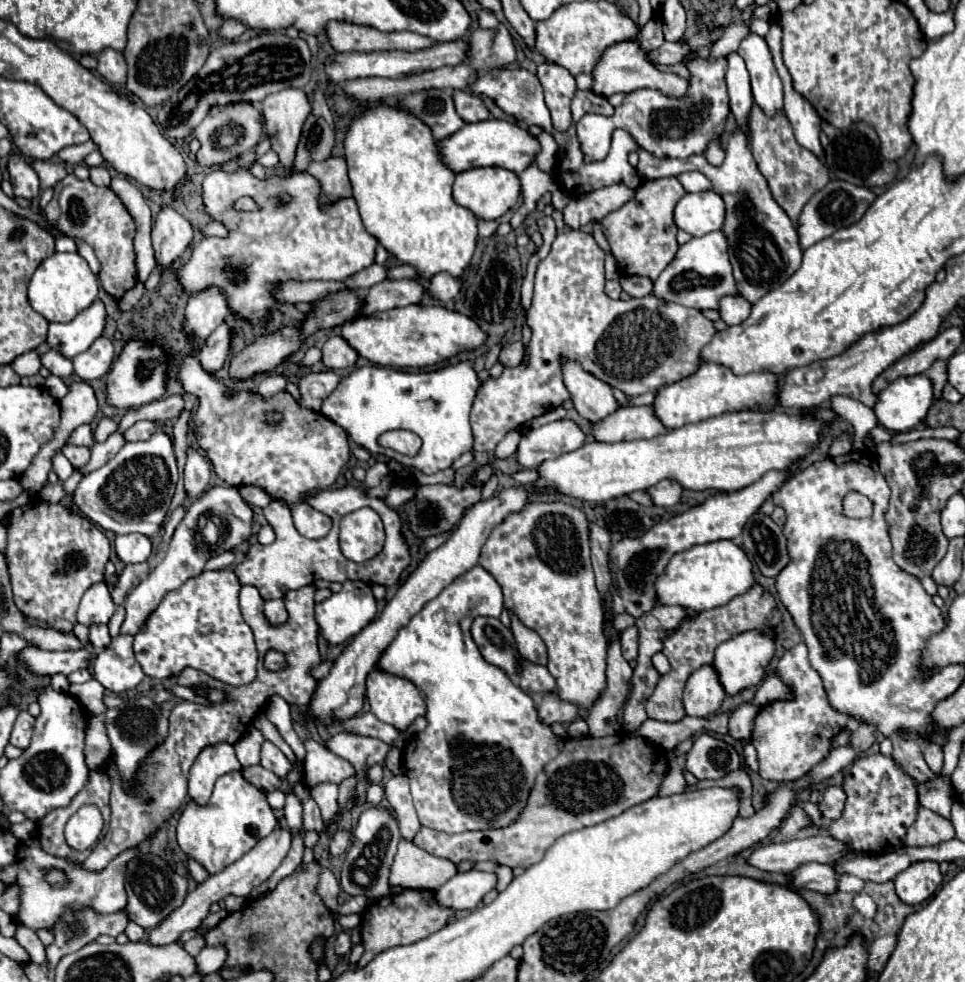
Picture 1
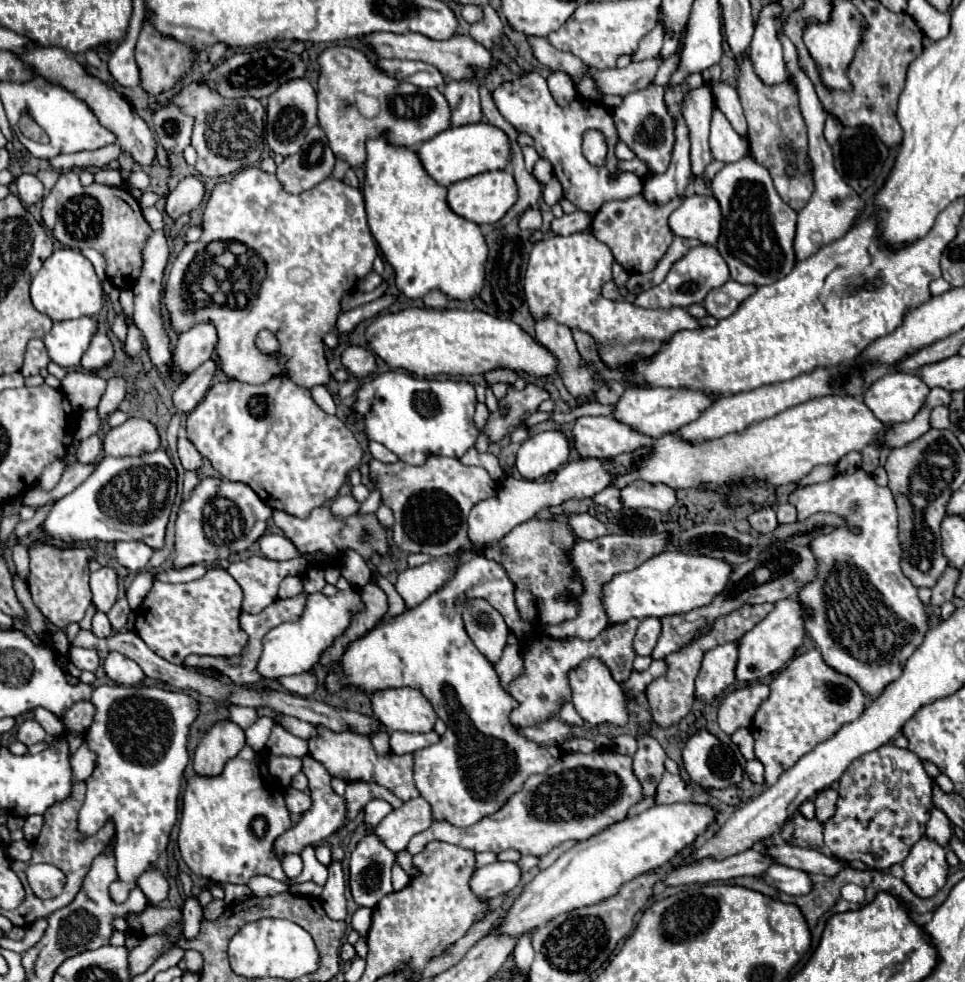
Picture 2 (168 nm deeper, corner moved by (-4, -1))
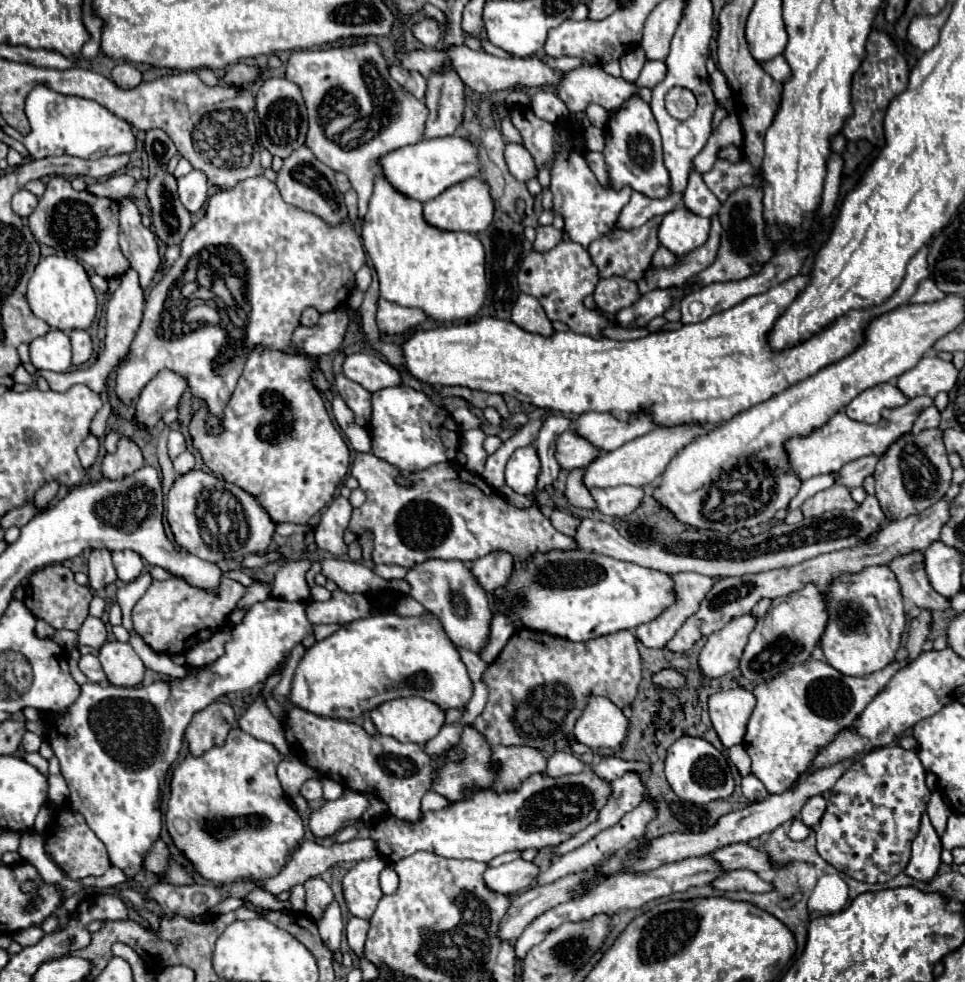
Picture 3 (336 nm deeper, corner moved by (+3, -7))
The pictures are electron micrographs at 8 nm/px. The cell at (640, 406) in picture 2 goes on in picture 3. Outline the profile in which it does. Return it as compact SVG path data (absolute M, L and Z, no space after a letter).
M591 412L581 414L573 426L573 432L579 438L591 442L603 454L617 450L625 442L631 442L651 430L655 430L655 426L651 426L651 418L647 418L647 414L639 414L635 422L619 422L617 418L611 418L611 414Z

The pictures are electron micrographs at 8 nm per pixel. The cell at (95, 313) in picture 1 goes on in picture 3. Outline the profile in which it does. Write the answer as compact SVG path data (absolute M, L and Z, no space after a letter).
M51 330L29 344L29 358L35 368L67 372L71 366L71 342L61 330Z

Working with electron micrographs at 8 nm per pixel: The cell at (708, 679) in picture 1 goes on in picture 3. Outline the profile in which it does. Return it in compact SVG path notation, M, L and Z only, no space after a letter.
M743 614L739 618L733 618L721 630L713 632L699 654L699 666L703 676L719 678L735 670L747 644L747 636L755 628L755 624L757 618L753 614Z

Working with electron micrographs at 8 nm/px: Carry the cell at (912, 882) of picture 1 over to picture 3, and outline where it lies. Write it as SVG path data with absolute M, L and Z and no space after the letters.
M921 816L919 832L913 840L911 860L907 864L905 874L915 880L931 880L941 864L941 838L937 836L935 828L929 822L929 816Z

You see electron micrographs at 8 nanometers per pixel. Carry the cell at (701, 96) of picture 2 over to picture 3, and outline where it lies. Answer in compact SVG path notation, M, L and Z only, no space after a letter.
M691 172L689 184L683 192L683 206L689 208L693 214L697 216L705 216L711 218L713 214L717 214L717 210L721 208L721 202L715 198L715 194L711 194L711 190L705 186L703 178L699 172Z

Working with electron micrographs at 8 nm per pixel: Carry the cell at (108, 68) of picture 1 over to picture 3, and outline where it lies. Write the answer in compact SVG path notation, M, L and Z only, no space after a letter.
M121 62L113 68L113 82L119 88L135 88L143 82L143 74L137 66L133 66L131 62Z

